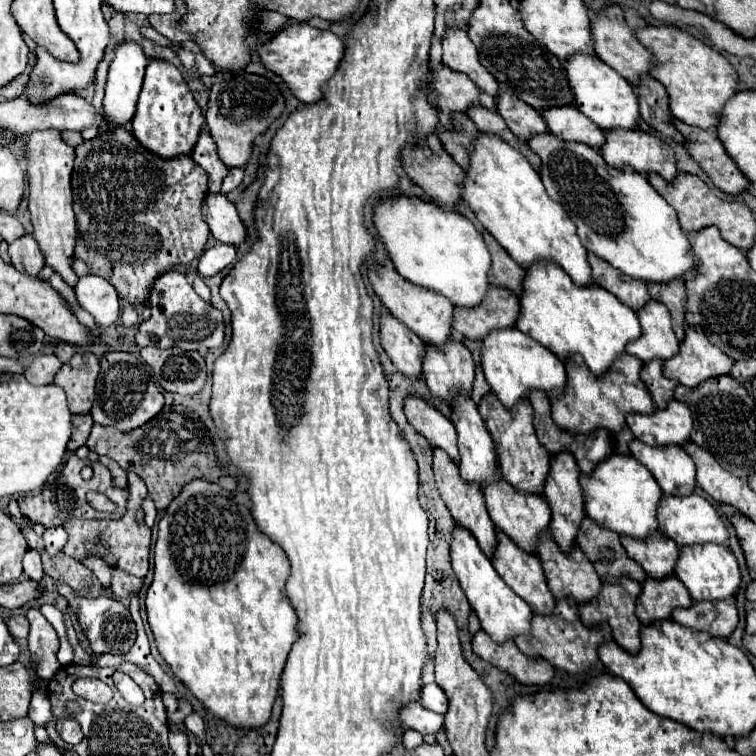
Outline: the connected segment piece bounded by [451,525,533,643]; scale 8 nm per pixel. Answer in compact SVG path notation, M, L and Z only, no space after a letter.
M459 525L453 531L451 561L453 561L453 571L461 583L461 589L465 591L473 611L477 613L477 617L481 621L481 629L495 643L505 643L519 635L523 635L523 637L531 635L531 619L533 619L531 607L499 577L499 573L495 571L495 567L491 565L487 555L479 549L475 537Z

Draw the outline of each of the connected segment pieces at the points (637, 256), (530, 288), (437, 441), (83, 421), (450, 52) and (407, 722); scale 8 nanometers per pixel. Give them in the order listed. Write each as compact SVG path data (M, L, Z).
M547 133L543 137L533 137L529 145L543 161L541 179L547 189L547 195L553 201L565 205L565 211L575 221L577 235L581 243L587 247L587 251L611 263L615 269L623 271L631 279L639 279L645 283L663 285L671 283L673 279L681 279L687 271L695 271L695 257L691 251L691 243L679 225L677 211L651 187L647 177L639 177L639 173L631 173L631 169L627 169L627 173L619 173L617 169L611 169L605 163L605 159L597 149L579 143L559 141L553 133Z
M531 265L531 269L527 269L527 293L521 297L521 309L523 317L519 317L517 321L519 331L529 333L545 349L555 353L563 363L567 363L573 355L581 355L583 363L595 377L603 377L611 369L611 365L625 353L625 347L641 337L641 325L633 309L619 303L619 299L605 289L599 289L599 285L595 285L595 289L579 289L571 281L571 277L567 277L567 273L563 273L561 269L555 269L555 265Z
M407 397L405 415L409 425L423 435L431 447L443 449L455 463L459 463L459 447L457 447L457 433L453 423L443 417L433 405L425 403L419 397Z
M75 415L73 417L73 435L71 435L71 441L69 441L69 449L77 449L81 445L85 445L87 437L89 437L89 431L91 431L91 425L93 425L93 419L91 415Z
M447 29L443 37L443 65L447 65L451 71L465 73L475 85L489 93L491 97L499 95L499 85L495 77L479 63L477 49L467 37L467 31L463 29Z
M417 701L407 705L407 709L403 711L403 725L407 729L415 729L421 735L437 735L443 729L443 715L433 713L423 709L423 705L419 705Z

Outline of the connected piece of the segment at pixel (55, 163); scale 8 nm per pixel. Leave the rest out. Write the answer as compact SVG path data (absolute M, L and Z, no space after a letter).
M59 129L33 131L25 139L27 173L29 173L29 213L33 221L33 235L39 241L47 257L47 265L55 269L71 287L75 287L77 275L71 269L71 257L75 247L75 215L71 207L71 171L75 149L61 139Z

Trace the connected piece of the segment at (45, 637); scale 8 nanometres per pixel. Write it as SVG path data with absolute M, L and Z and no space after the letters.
M27 609L25 617L31 623L31 633L27 637L29 651L35 657L35 675L41 679L51 679L57 669L61 667L57 661L57 649L59 649L59 637L51 623L41 615L39 609Z

